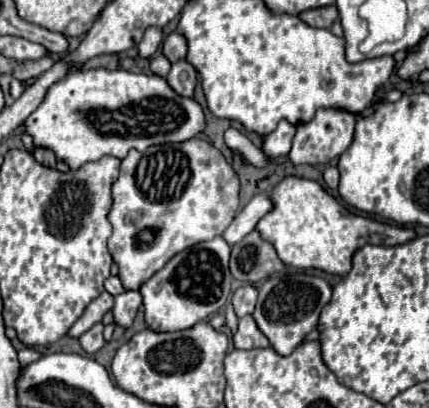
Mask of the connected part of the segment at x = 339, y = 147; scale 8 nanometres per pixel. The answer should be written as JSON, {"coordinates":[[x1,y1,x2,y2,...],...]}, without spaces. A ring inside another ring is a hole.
{"coordinates":[[317,110,315,118,303,126,297,126,297,134,293,138,293,148,289,152,289,158,293,164,327,164,329,160,337,158,351,146,351,138,355,134,355,122,359,120,359,114,347,114,347,110]]}

